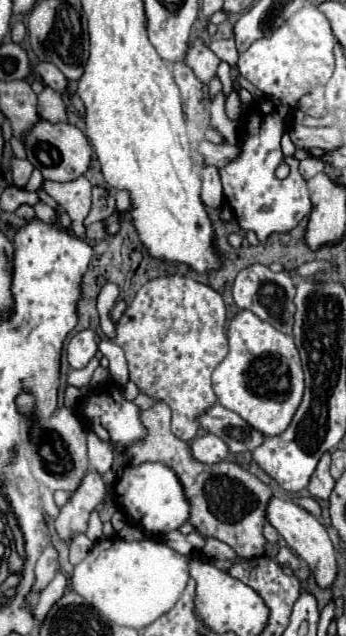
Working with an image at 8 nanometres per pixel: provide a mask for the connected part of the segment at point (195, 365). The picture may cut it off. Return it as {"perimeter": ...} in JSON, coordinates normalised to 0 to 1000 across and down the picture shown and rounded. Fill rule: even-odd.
{"perimeter":[[[523,432],[454,436],[419,445],[338,508],[332,539],[361,552],[373,571],[373,599],[384,599],[408,618],[442,624],[448,631],[471,631],[494,640],[494,678],[529,693],[552,693],[569,684],[569,656],[598,640],[627,634],[627,624],[610,612],[610,586],[662,552],[645,511],[650,476],[639,464],[587,445],[569,445],[564,439]]]}

